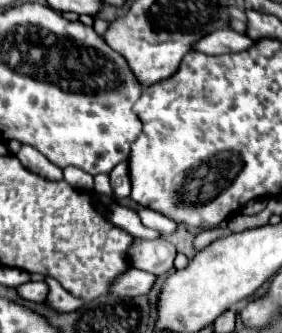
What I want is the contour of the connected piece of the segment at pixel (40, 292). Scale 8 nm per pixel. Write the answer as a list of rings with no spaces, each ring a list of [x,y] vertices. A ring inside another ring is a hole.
[[[27,282],[17,286],[17,294],[29,302],[43,302],[47,296],[47,284],[45,282]]]

